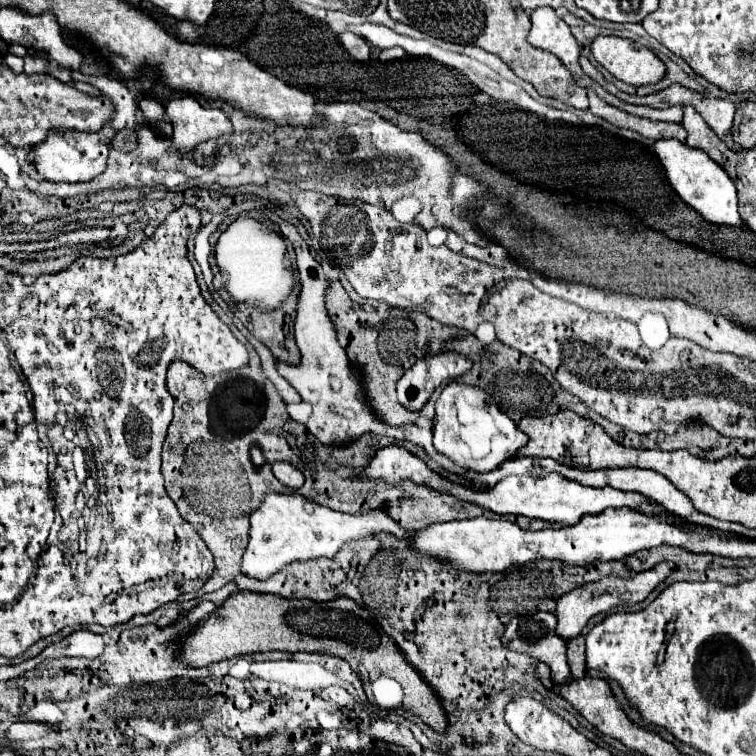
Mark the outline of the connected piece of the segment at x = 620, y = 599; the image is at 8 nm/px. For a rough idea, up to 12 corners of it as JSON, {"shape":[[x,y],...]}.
{"shape":[[658,563],[604,577],[558,599],[556,633],[576,637],[596,615],[644,601],[672,573]]}

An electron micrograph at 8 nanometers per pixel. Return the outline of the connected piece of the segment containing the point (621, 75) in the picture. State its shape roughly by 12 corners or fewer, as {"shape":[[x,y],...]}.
{"shape":[[598,35],[590,51],[630,85],[656,83],[664,63],[632,39]]}

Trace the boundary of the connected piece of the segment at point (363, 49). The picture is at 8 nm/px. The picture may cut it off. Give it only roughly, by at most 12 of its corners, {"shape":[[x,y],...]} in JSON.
{"shape":[[351,31],[340,35],[344,49],[356,61],[370,59],[370,47]]}

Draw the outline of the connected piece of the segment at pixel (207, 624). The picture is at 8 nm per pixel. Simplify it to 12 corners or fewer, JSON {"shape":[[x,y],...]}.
{"shape":[[236,591],[182,641],[206,667],[254,651],[328,653],[404,687],[448,729],[432,687],[352,599]]}

